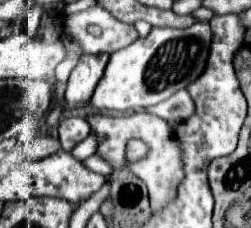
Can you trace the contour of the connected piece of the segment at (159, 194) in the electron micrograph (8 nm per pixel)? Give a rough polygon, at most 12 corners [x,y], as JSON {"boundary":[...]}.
{"boundary":[[133,113],[85,119],[97,155],[131,137],[151,147],[129,169],[147,183],[153,209],[175,197],[181,149],[161,117]]}

